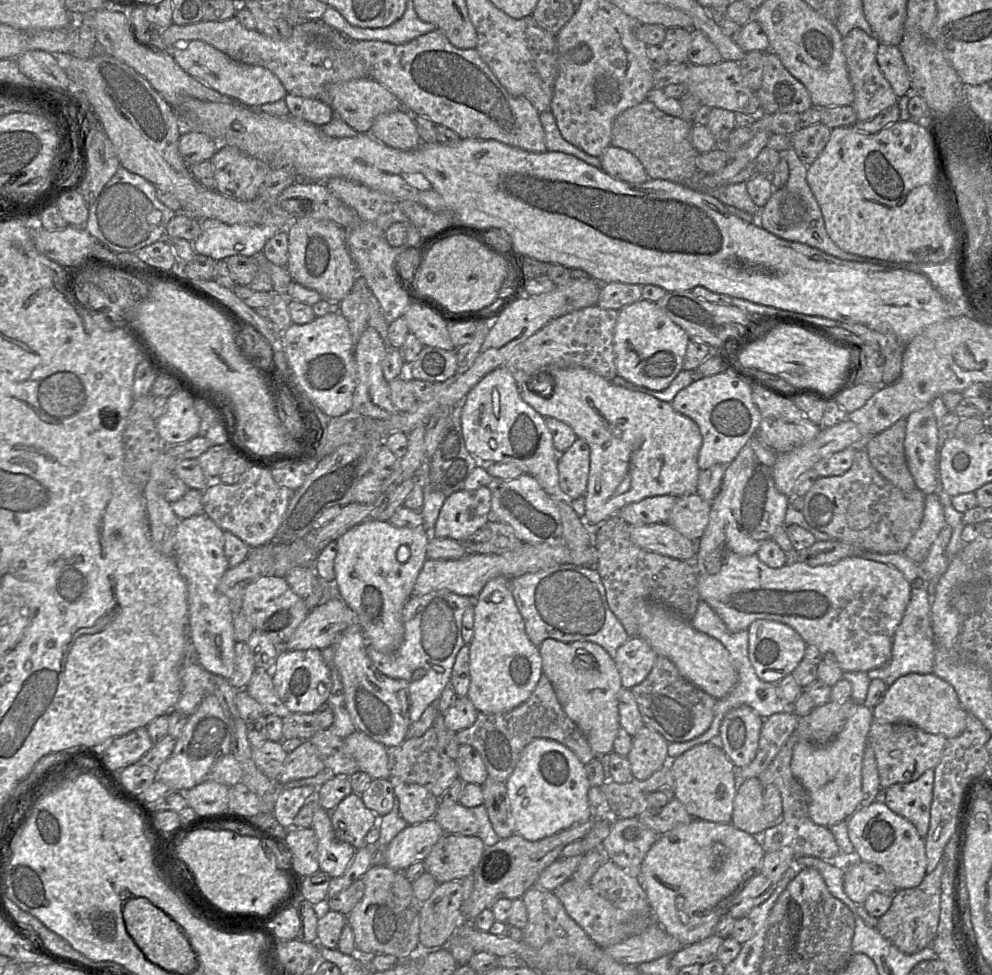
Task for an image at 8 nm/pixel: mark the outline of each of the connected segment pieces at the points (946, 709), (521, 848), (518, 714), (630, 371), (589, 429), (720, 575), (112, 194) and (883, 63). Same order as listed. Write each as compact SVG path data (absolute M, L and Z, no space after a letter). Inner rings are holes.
M910 673L888 686L882 701L873 709L879 723L908 723L925 732L954 738L966 728L968 712L961 705L954 688L931 674Z
M595 817L576 824L554 835L538 841L528 841L518 834L500 839L496 844L485 847L474 872L474 886L469 899L461 907L461 921L472 922L485 909L491 909L500 899L522 898L525 892L536 885L541 873L558 860L562 850L577 840L582 840L591 830Z
M544 673L524 703L504 713L479 712L472 726L456 733L458 744L468 744L475 748L486 766L488 776L501 782L507 781L523 749L537 738L550 739L563 744L584 765L599 759L592 752L586 737L562 709L553 685Z
M641 299L629 304L618 311L614 329L613 352L617 375L638 386L664 390L683 369L689 340L688 334L656 303Z
M582 367L554 368L552 370L549 370L549 372L540 374L538 378L532 379L532 382L530 384L528 383L520 385L520 387L518 388L521 398L533 409L535 409L540 415L542 415L543 417L553 417L559 421L568 424L573 429L577 437L582 438L587 442L590 449L590 469L587 488L584 495L585 513L583 516L583 521L590 529L596 528L608 517L615 513L618 513L619 510L625 505L633 502L638 502L644 498L659 495L674 495L677 497L681 497L696 492L698 474L700 471L697 459L702 444L702 436L698 425L689 417L675 411L671 403L661 401L643 392L633 391L622 386L615 385L611 381L608 381L603 377L597 375L596 373ZM541 377L548 380L548 382L546 382L546 384L544 384L542 387L539 386L538 391L541 392L541 389L545 391L545 394L543 395L534 391L533 389L533 385L538 386L538 384L540 383L538 382L536 385L536 380L540 379Z
M717 549L698 574L700 599L715 611L731 632L747 630L755 620L783 623L794 629L806 645L816 646L823 656L833 656L844 672L868 672L890 661L893 636L909 604L911 591L911 582L901 571L859 556L816 567L799 561L771 568L756 554L741 556L728 549Z
M120 166L97 199L89 205L85 227L90 235L112 251L136 253L163 239L168 223L176 214L157 198L154 184Z
M880 43L876 60L896 96L904 96L910 88L910 78L898 47Z

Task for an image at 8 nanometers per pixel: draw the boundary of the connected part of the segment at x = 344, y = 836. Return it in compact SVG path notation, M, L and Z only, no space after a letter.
M351 793L331 811L331 825L336 838L350 843L355 849L364 845L364 837L372 827L378 827L378 819L368 809L360 794Z

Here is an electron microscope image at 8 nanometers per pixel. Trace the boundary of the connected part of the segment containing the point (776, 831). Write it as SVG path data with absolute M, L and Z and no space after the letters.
M810 817L781 819L777 825L753 836L761 843L765 852L790 847L794 851L796 857L816 857L822 860L841 862L843 866L849 865L849 863L846 862L862 861L856 851L851 855L841 855L840 847L834 835L831 833L830 828L815 824Z

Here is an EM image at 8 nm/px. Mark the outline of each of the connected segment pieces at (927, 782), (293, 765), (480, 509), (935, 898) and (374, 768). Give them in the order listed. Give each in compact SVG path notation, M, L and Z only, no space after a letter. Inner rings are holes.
M928 769L915 781L895 783L886 789L885 804L909 820L924 840L930 825L934 779L934 769Z
M304 740L295 750L288 753L282 771L274 781L285 784L293 780L314 777L325 770L316 747L309 740Z
M487 486L447 496L431 531L432 537L463 541L476 533L488 521L491 497Z
M943 857L934 871L926 874L920 885L898 889L893 895L888 911L878 918L877 931L905 954L914 954L931 944L937 935L940 918L941 877L944 871Z
M358 730L343 740L345 753L356 761L359 771L366 772L372 779L390 779L386 746Z

